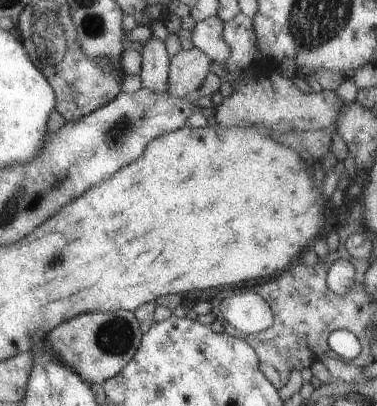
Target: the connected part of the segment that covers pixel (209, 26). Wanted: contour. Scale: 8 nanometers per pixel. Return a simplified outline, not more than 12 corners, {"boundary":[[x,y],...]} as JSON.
{"boundary":[[217,16],[197,22],[191,40],[212,62],[232,53]]}

